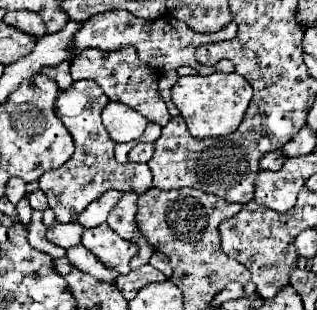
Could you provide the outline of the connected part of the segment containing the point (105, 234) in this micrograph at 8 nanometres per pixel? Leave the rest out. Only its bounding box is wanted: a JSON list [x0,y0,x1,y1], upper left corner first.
[82,223,138,275]

